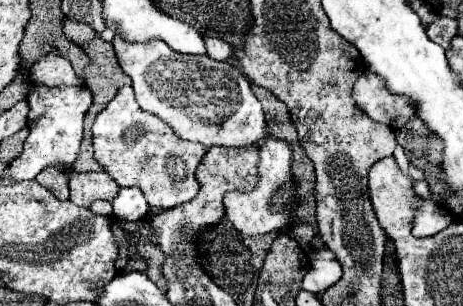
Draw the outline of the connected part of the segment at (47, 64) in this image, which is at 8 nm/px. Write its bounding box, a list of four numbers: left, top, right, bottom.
[31,53,81,87]

